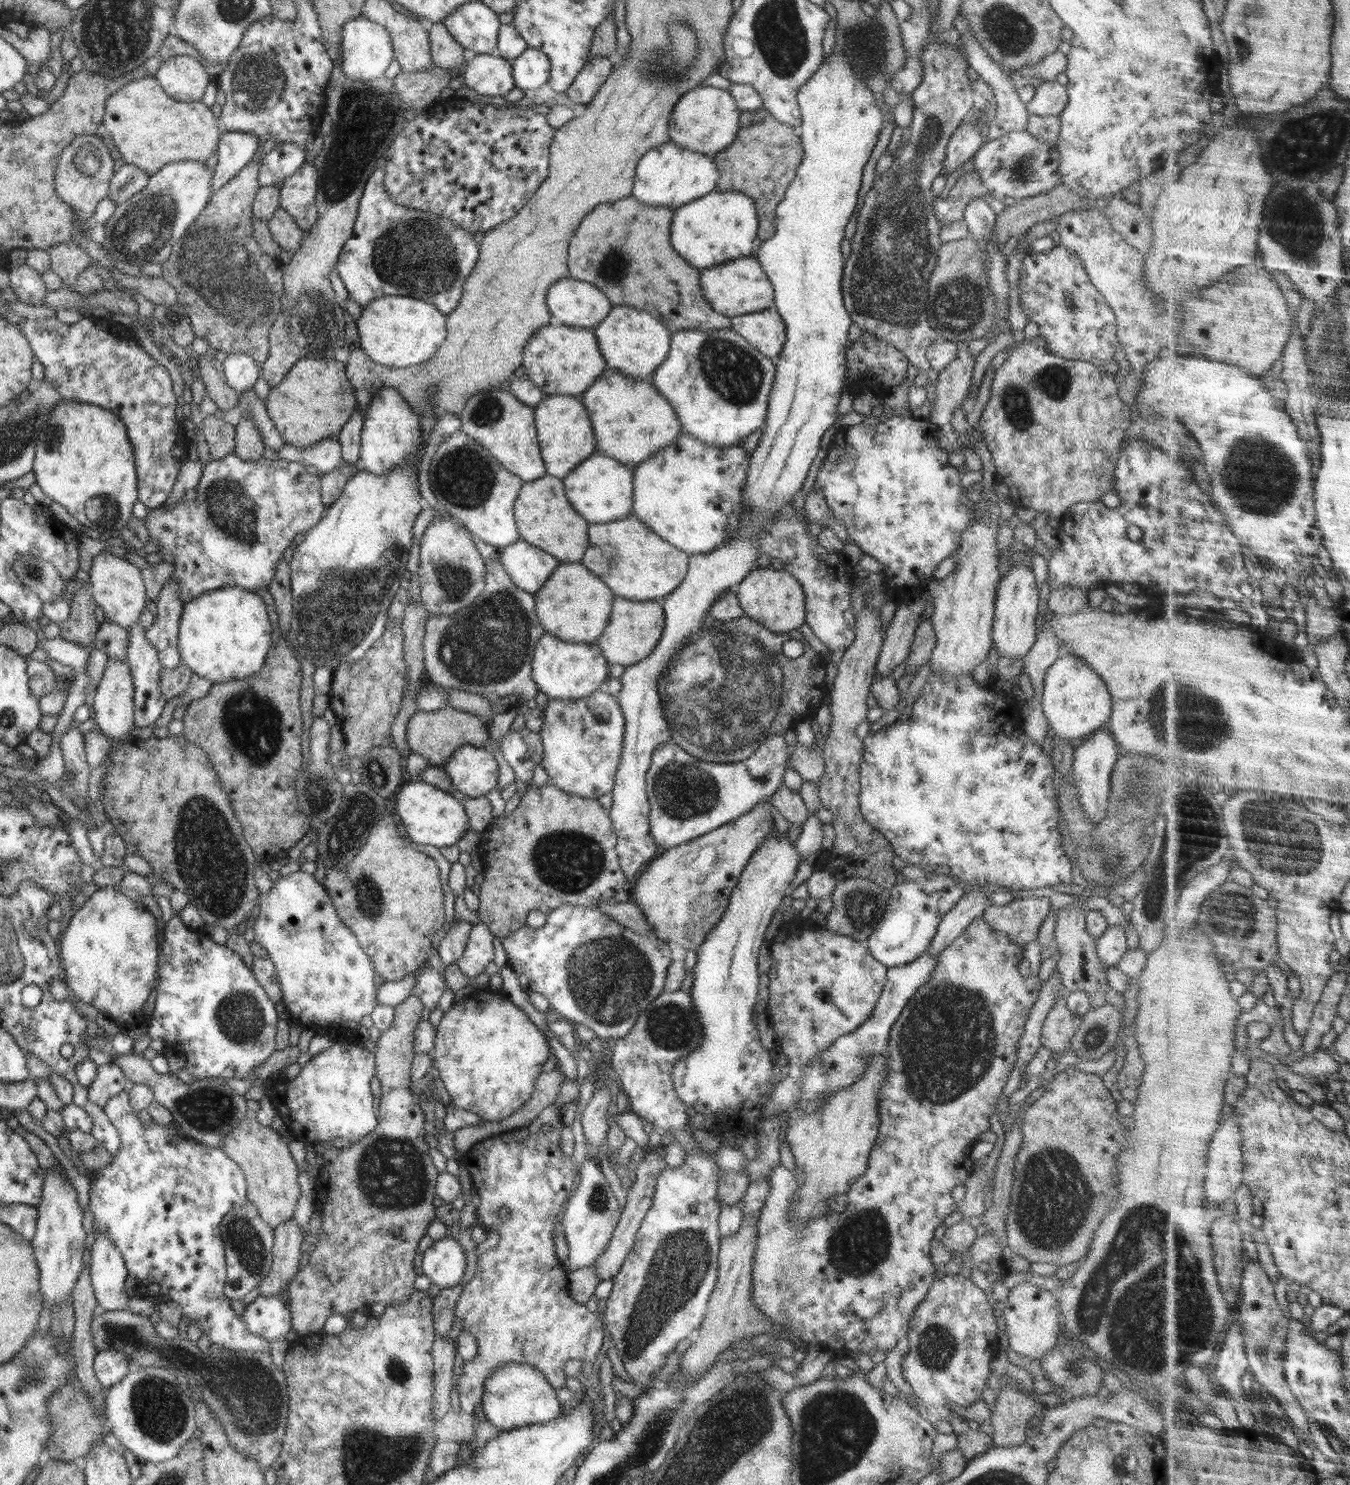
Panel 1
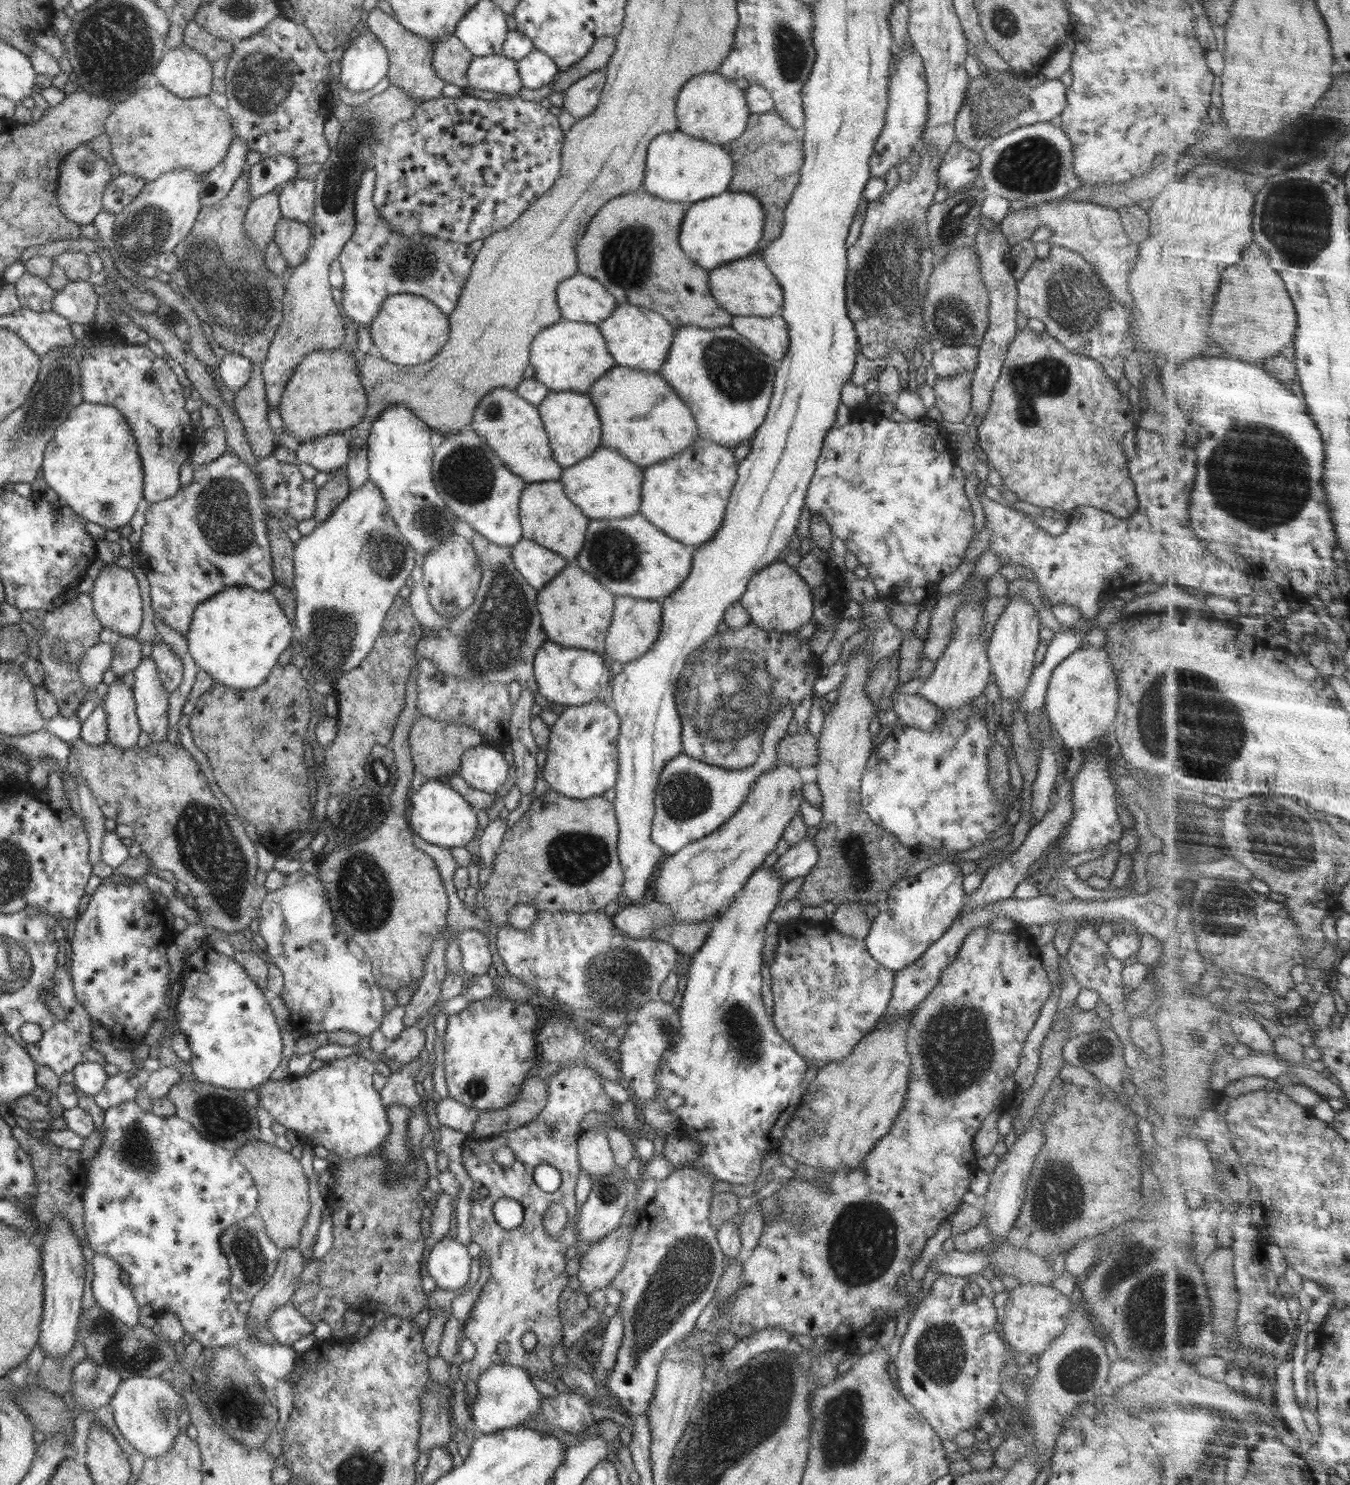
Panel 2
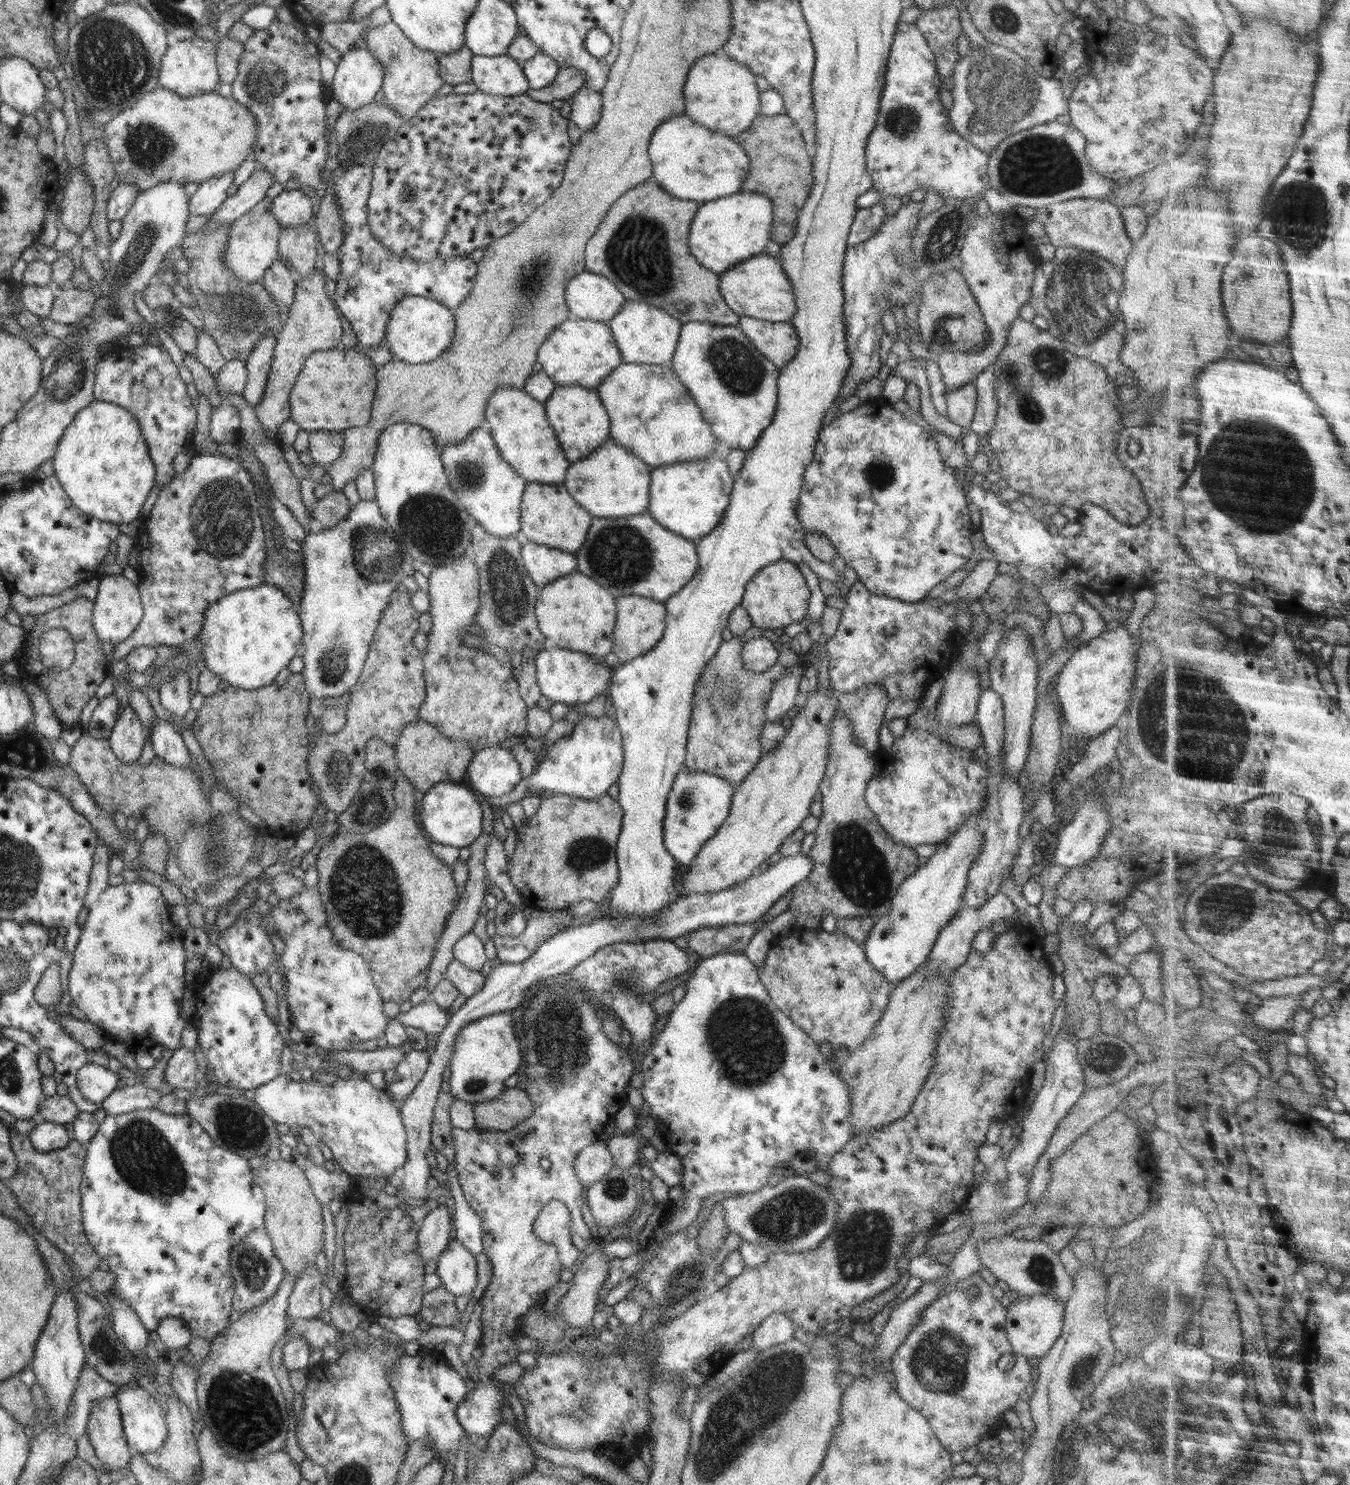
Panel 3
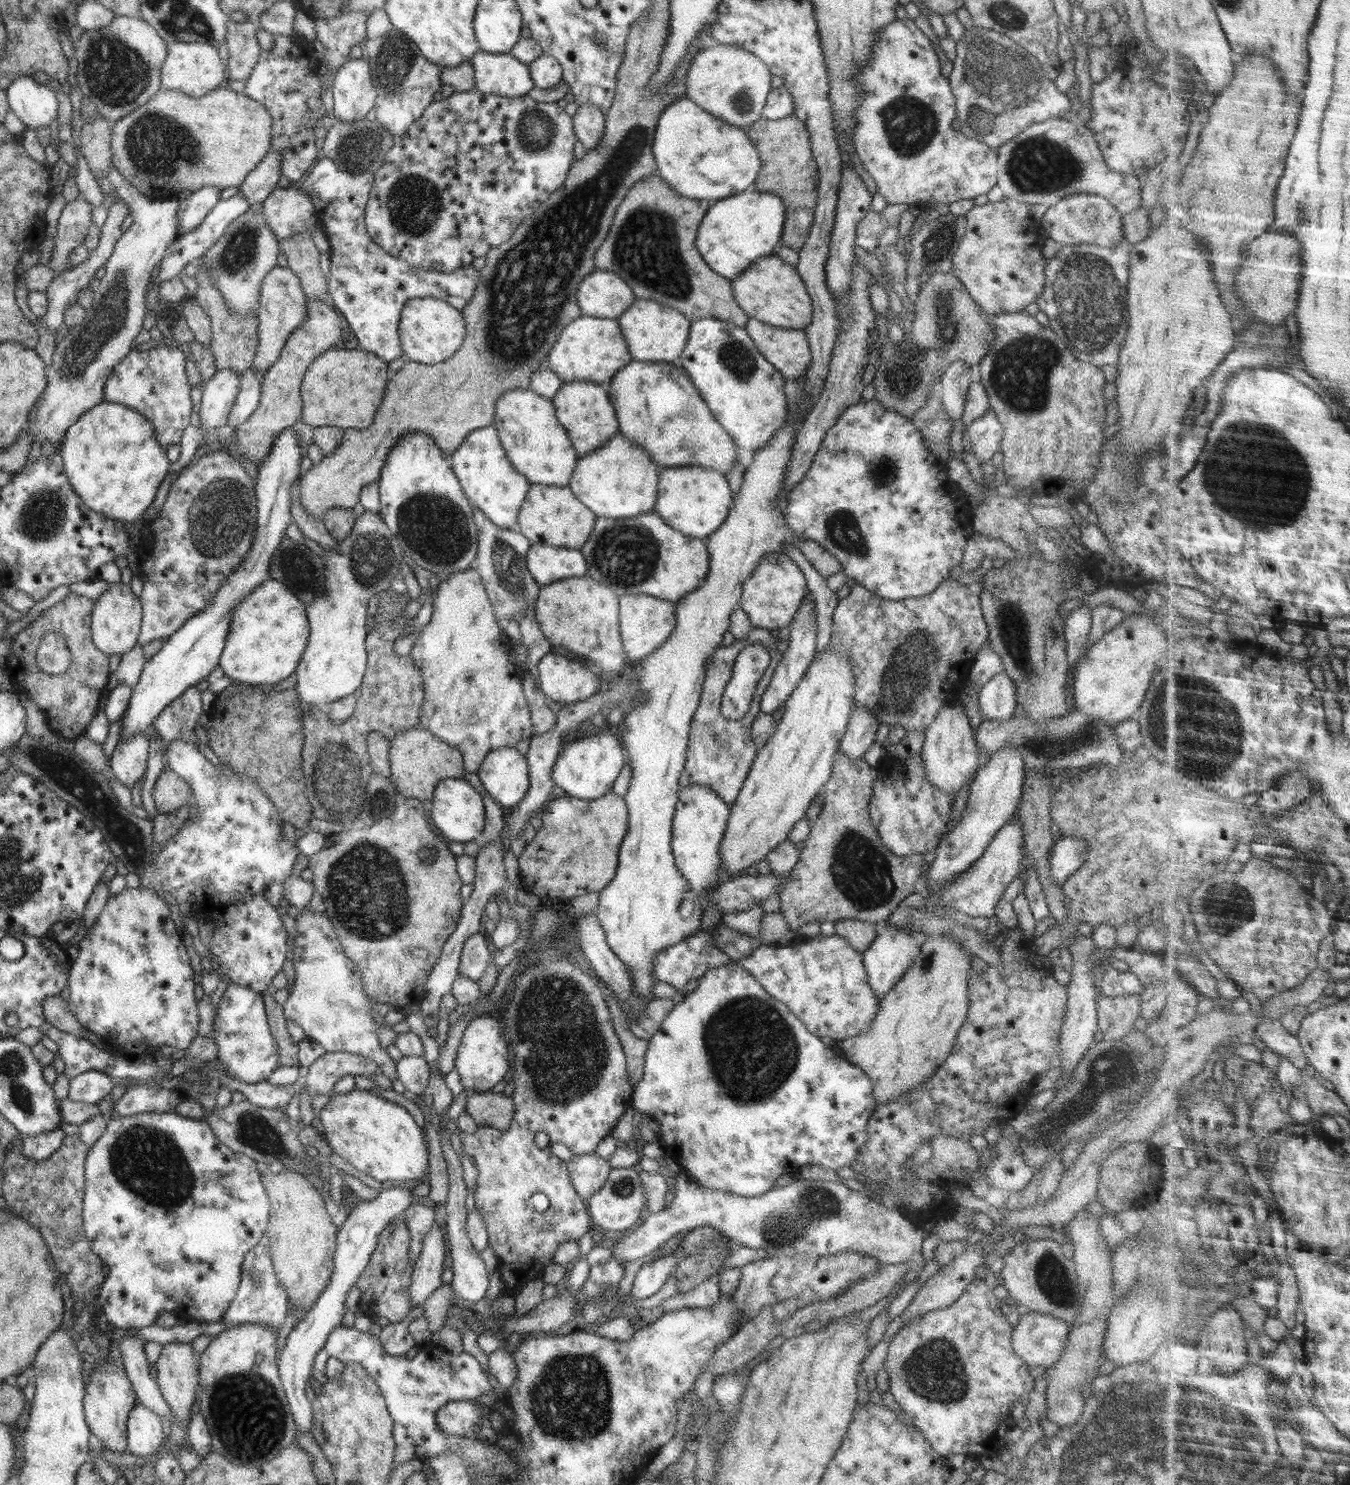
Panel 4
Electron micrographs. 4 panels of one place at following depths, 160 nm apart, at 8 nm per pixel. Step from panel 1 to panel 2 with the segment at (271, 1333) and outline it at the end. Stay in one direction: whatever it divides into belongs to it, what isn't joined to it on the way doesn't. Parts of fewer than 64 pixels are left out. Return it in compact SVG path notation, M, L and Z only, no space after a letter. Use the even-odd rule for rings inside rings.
M290 1302L286 1306L280 1306L278 1310L274 1310L270 1314L267 1320L267 1328L280 1345L292 1347L296 1340L300 1340L307 1334L312 1334L315 1325Z

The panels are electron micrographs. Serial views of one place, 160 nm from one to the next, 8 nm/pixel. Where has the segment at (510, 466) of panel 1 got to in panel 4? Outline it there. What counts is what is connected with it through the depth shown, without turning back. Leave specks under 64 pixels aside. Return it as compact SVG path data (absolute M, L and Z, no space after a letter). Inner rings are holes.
M530 389L507 390L499 397L492 425L512 466L530 483L566 487L579 458L566 429L556 418L551 400Z

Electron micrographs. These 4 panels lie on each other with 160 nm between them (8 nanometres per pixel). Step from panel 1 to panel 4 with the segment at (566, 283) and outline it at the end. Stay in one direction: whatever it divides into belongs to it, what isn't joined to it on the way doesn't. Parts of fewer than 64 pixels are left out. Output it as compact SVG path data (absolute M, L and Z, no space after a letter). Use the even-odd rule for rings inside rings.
M594 270L588 274L576 292L578 307L583 315L617 319L636 300L632 289L612 272Z

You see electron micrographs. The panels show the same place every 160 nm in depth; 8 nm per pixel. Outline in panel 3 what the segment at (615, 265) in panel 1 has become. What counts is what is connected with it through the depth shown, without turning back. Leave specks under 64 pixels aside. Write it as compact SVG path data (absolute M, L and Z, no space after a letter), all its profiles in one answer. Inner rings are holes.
M643 182L618 197L612 203L604 222L586 244L586 271L606 276L628 300L644 300L676 320L685 322L712 322L721 326L737 327L740 316L730 309L720 295L720 278L715 272L703 268L689 251L686 240L692 218L700 203L682 200L668 194L660 185Z

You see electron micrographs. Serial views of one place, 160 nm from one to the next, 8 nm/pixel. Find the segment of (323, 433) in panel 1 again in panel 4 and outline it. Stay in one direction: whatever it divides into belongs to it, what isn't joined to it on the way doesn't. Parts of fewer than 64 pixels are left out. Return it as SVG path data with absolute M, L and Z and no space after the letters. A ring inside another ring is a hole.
M338 346L325 350L308 365L305 372L301 384L301 420L313 427L336 426L343 429L367 429L383 404L383 394L389 379L387 364L386 360L362 349L347 350Z

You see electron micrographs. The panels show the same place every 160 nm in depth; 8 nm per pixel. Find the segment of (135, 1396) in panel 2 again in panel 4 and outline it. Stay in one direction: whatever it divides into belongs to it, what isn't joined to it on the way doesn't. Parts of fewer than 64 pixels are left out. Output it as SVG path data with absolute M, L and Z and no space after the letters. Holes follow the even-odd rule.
M138 1401L127 1420L127 1450L136 1456L152 1456L164 1442L162 1418Z

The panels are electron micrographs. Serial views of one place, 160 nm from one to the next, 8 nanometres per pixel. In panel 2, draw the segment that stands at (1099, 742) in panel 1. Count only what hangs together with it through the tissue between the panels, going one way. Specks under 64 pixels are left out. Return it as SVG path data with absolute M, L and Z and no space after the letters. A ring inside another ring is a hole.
M1098 751L1085 752L1084 763L1073 778L1073 782L1074 792L1071 797L1073 816L1055 849L1063 858L1118 842L1125 831L1116 811L1118 802L1114 794L1113 780L1108 774L1108 764L1102 756L1098 756Z

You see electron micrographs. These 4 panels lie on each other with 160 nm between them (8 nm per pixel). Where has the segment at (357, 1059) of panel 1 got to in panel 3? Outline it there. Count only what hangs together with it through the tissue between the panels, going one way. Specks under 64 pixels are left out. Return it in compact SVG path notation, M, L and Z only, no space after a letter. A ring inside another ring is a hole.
M354 1072L348 1078L338 1078L332 1084L327 1084L315 1078L309 1082L297 1082L282 1073L254 1089L254 1102L284 1130L297 1131L305 1126L309 1128L330 1148L333 1158L349 1176L389 1176L394 1174L396 1168L404 1166L407 1157L404 1123L399 1109L392 1105L386 1091L377 1090L365 1075L366 1073Z

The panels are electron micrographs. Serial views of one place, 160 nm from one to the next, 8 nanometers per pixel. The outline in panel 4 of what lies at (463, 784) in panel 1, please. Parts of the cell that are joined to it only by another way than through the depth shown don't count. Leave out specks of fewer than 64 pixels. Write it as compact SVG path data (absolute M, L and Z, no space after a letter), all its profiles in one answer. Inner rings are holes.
M514 747L489 752L477 775L488 795L503 807L514 808L530 788L526 756Z

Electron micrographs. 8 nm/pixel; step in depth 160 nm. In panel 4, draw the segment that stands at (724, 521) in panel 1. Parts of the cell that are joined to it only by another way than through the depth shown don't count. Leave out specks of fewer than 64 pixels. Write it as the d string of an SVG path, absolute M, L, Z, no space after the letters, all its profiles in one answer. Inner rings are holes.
M682 466L662 467L659 470L657 501L654 512L660 515L668 526L682 534L709 537L718 530L728 516L733 496L727 478L712 467Z

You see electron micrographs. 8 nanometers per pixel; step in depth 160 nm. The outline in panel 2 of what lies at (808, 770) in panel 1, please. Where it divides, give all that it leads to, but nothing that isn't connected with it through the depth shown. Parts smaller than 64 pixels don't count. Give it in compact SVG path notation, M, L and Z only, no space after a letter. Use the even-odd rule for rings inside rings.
M805 731L792 735L787 733L776 746L776 758L778 763L796 769L814 767L818 763L818 739Z

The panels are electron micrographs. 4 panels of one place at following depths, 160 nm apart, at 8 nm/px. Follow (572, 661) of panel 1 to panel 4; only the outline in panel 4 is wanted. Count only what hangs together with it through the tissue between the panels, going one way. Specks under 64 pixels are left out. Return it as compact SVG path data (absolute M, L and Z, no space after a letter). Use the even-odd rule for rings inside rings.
M558 650L545 654L537 664L538 682L548 700L575 703L595 696L601 678L586 664L575 662Z

